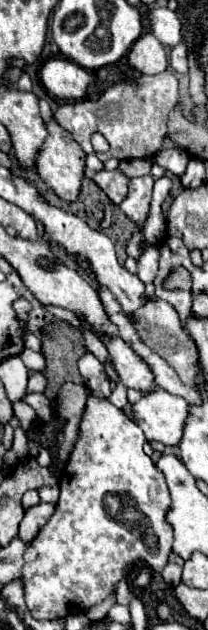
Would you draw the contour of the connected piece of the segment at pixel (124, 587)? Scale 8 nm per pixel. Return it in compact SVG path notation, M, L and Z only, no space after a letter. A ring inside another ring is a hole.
M120 581L120 583L118 583L118 591L116 591L116 603L120 603L120 605L130 605L132 597L134 597L134 595L132 595L128 583L126 583L126 581Z

